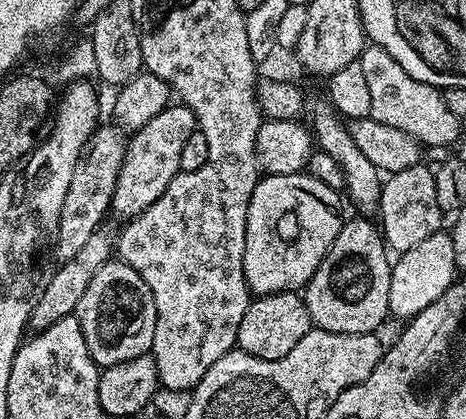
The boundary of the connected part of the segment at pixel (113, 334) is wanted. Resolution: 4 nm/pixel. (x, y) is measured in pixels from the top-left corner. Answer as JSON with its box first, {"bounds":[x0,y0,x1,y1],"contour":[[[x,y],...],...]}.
{"bounds":[76,259,156,367],"contour":[[[111,259],[103,263],[92,283],[88,283],[88,291],[84,291],[84,299],[80,299],[76,316],[84,343],[88,343],[88,355],[92,355],[99,367],[128,363],[128,359],[151,352],[156,335],[156,303],[148,284],[127,262]]]}

